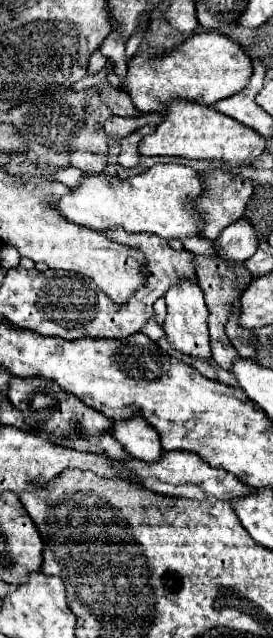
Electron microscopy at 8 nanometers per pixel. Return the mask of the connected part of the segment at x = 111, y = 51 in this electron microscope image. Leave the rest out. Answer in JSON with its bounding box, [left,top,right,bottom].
[99,31,127,90]

